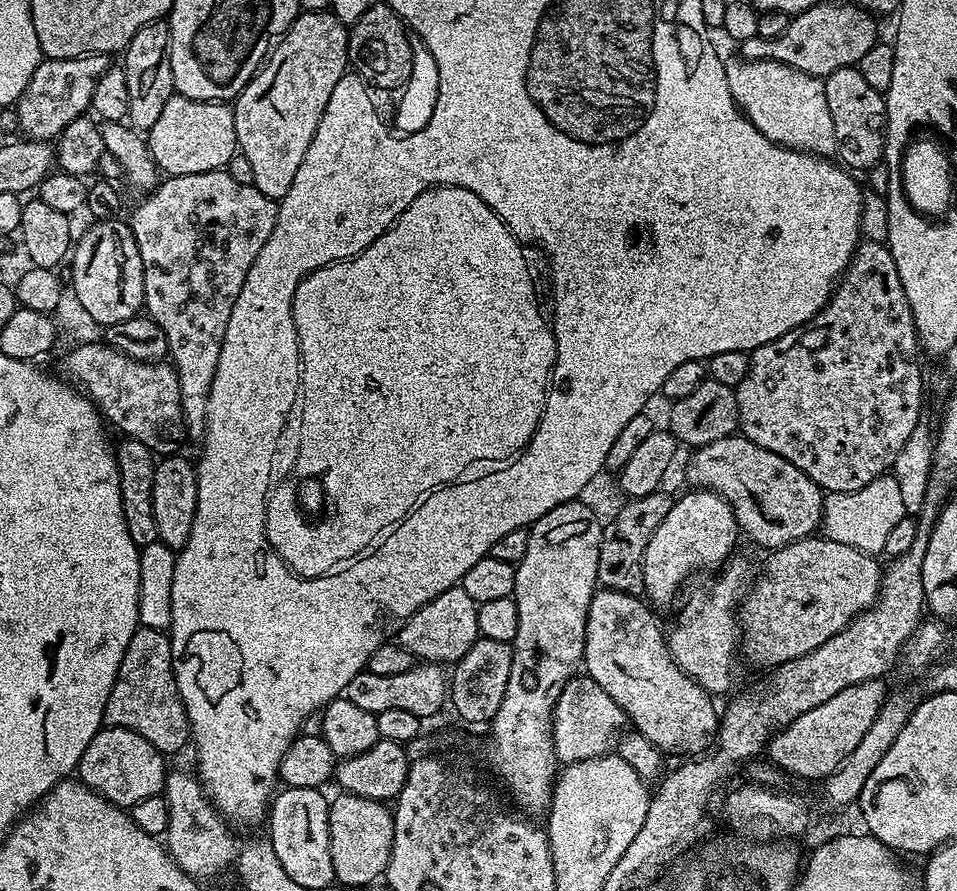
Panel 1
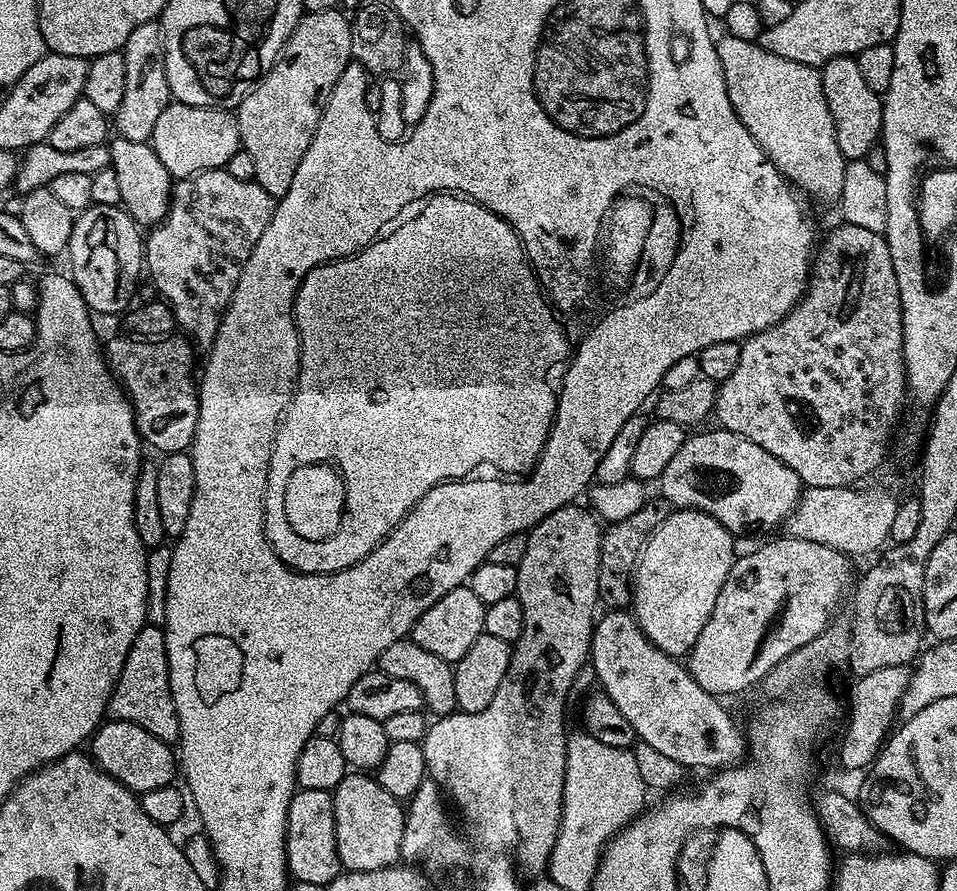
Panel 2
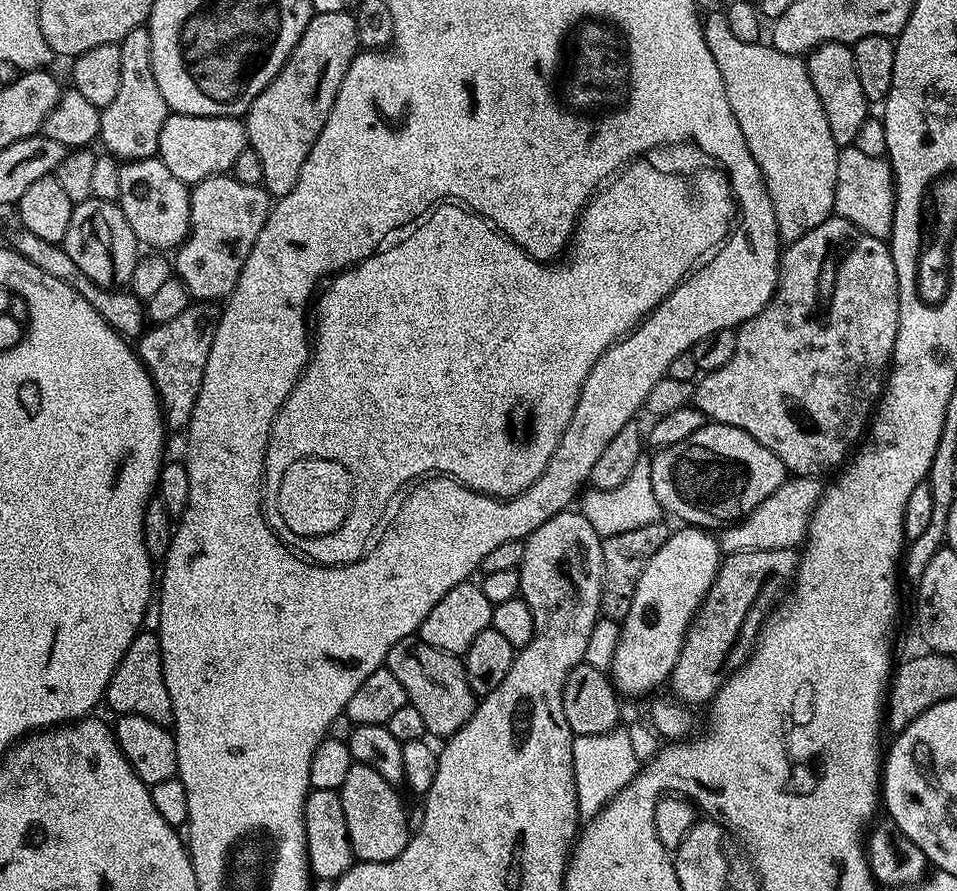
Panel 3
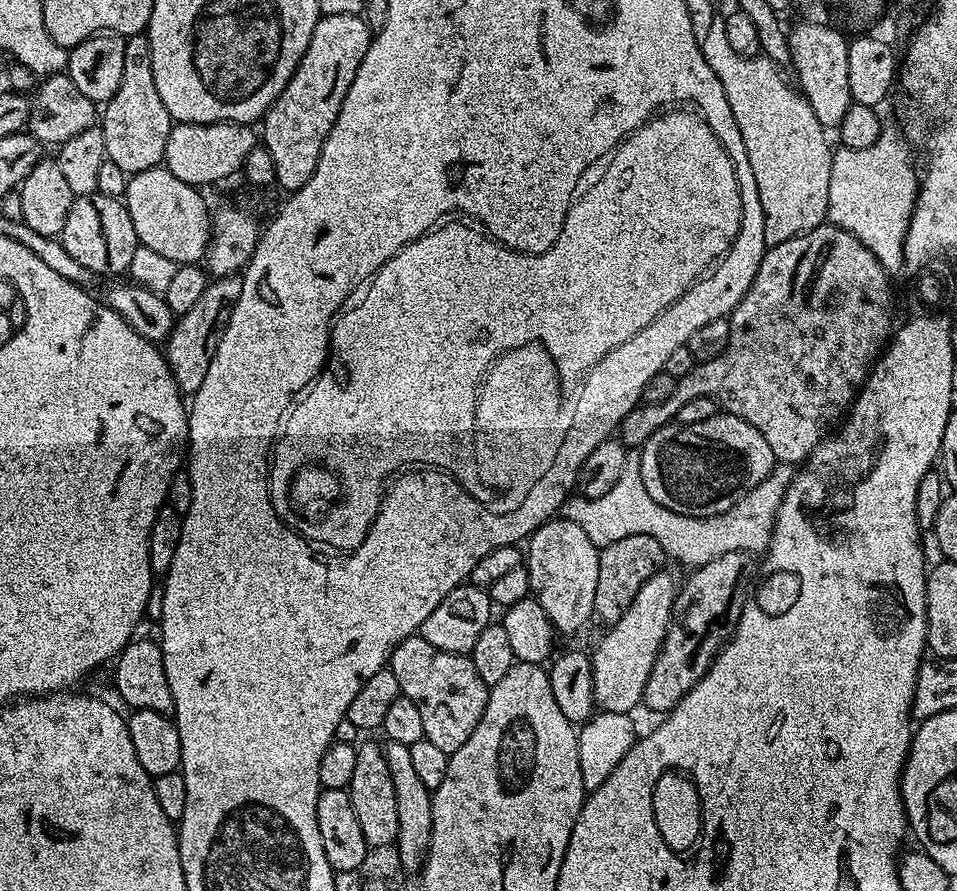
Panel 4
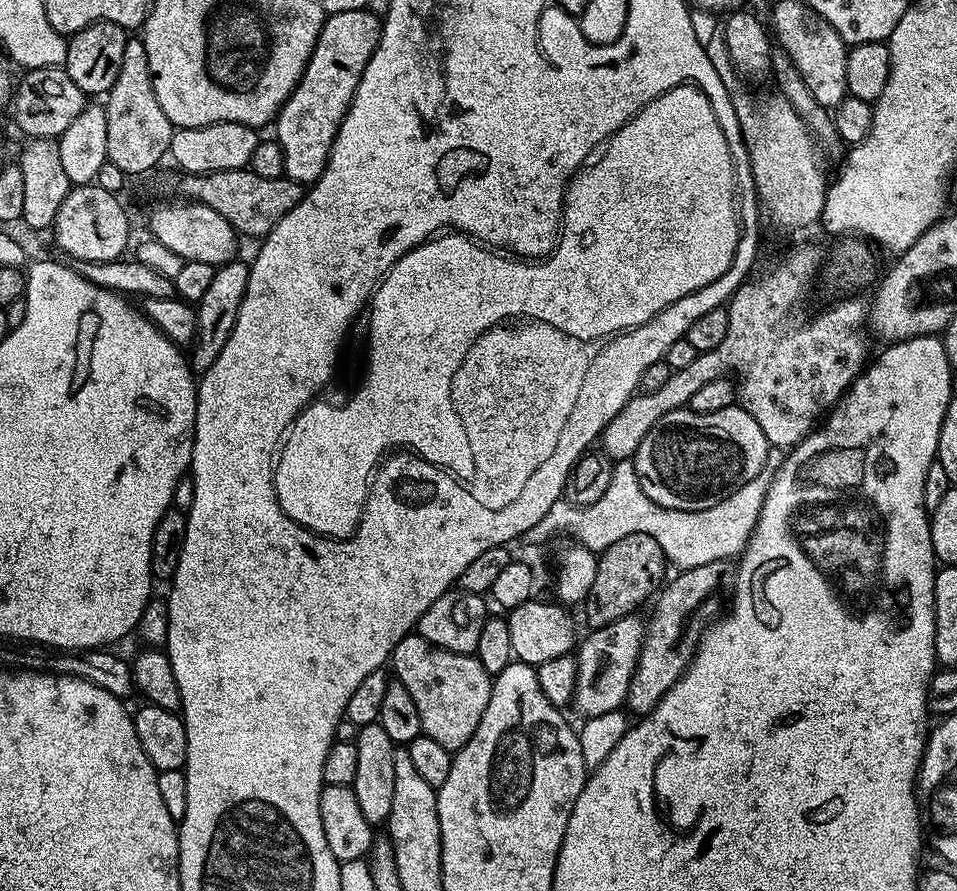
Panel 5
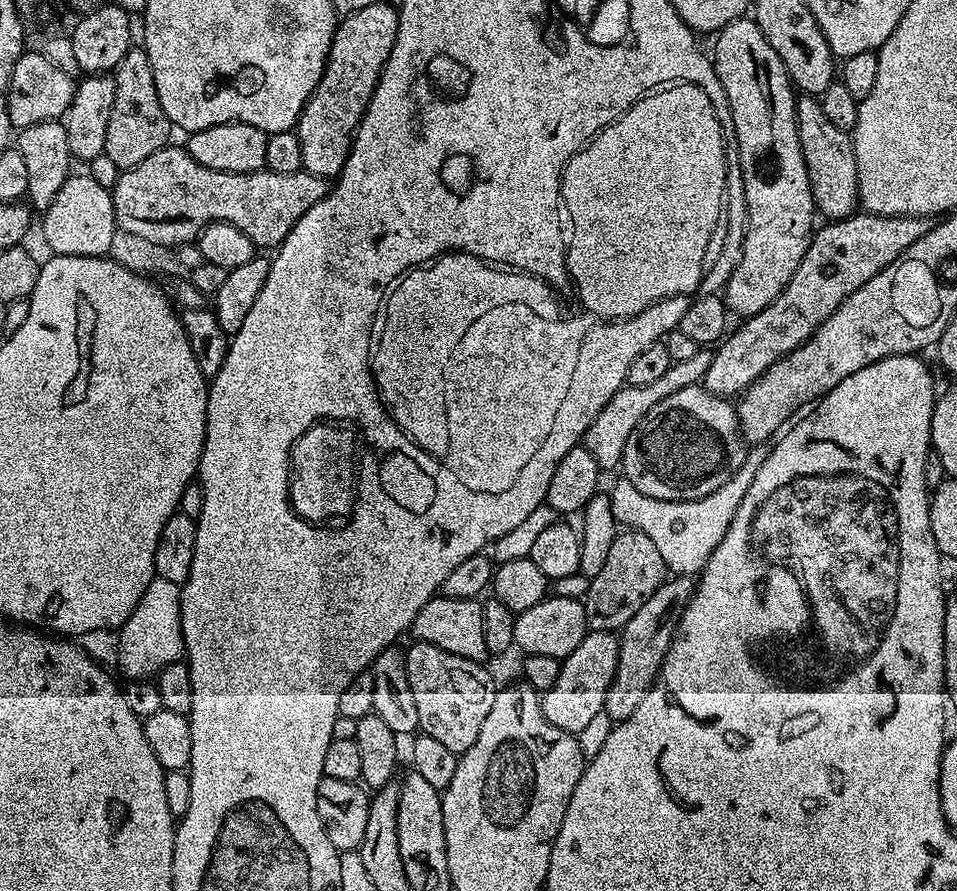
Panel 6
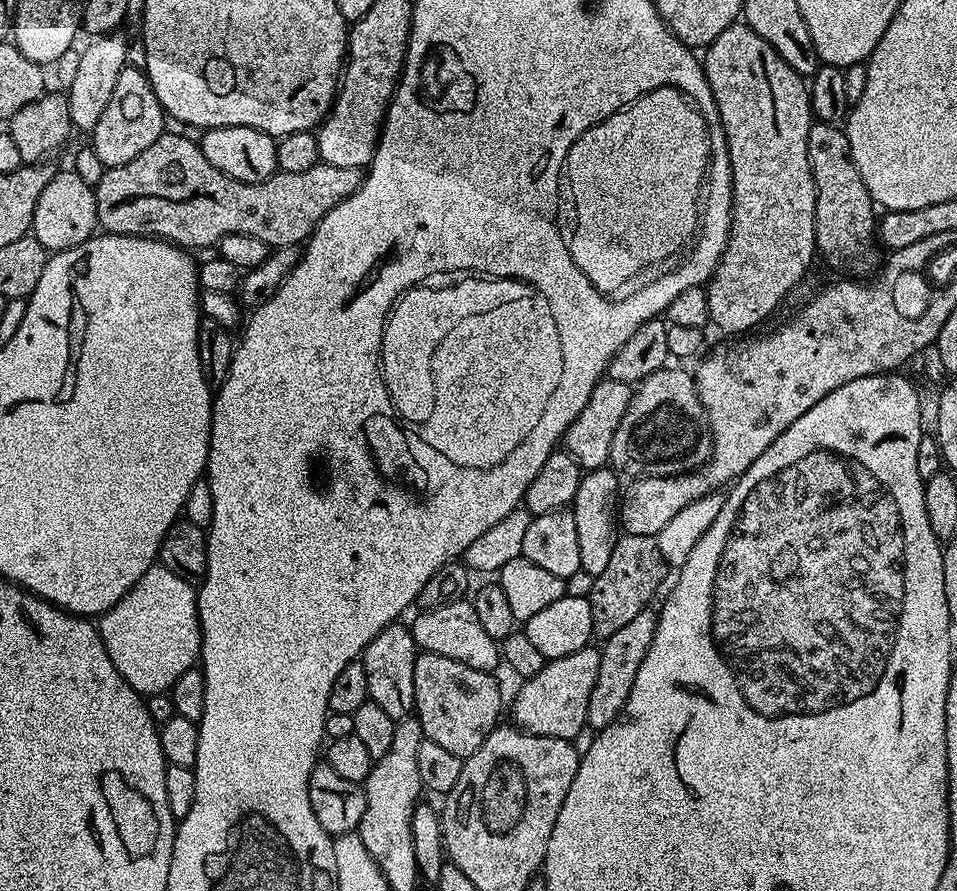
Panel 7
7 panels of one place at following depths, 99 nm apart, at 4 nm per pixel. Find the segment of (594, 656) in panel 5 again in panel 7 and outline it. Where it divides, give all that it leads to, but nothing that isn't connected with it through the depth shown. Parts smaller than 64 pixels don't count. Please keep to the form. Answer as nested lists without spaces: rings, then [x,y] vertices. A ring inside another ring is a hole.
[[[589,646],[545,663],[538,674],[527,677],[512,700],[512,716],[515,727],[530,736],[549,736],[575,741],[579,732],[586,727],[586,706],[590,706],[590,690],[598,678],[600,648]]]

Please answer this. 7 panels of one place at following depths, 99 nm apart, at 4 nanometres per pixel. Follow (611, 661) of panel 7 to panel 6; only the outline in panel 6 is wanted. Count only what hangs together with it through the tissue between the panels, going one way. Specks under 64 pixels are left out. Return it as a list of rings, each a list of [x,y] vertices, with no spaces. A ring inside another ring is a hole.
[[[673,575],[658,590],[654,590],[654,594],[650,594],[650,598],[646,598],[644,605],[638,609],[638,614],[634,614],[634,618],[630,618],[630,622],[619,629],[618,666],[604,699],[604,713],[614,722],[630,718],[630,714],[634,714],[634,709],[638,707],[638,702],[646,698],[650,686],[655,684],[670,643],[669,637],[664,637],[664,615],[675,604],[680,606],[691,600],[693,591],[693,577]]]

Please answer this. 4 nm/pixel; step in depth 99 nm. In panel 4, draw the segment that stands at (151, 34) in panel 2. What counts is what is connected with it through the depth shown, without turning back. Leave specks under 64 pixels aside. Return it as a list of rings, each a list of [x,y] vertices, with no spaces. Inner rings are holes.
[[[147,35],[129,36],[125,39],[126,59],[122,65],[122,82],[114,98],[106,101],[98,127],[106,142],[106,158],[126,173],[159,168],[164,163],[166,138],[170,138],[172,115],[158,98],[158,86],[154,86],[154,70],[150,62],[150,42]]]

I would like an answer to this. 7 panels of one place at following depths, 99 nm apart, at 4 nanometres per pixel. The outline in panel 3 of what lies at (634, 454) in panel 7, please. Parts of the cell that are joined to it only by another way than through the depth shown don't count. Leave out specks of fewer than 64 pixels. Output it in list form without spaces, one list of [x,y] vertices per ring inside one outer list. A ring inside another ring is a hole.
[[[705,422],[698,430],[694,430],[694,434],[690,434],[690,438],[661,448],[653,456],[656,457],[648,464],[648,482],[661,509],[667,515],[669,512],[677,516],[685,525],[705,530],[716,530],[729,522],[743,520],[759,504],[766,502],[766,498],[770,498],[770,494],[774,494],[774,490],[778,490],[778,486],[782,486],[786,479],[784,463],[774,453],[754,442],[746,430],[725,424]]]

